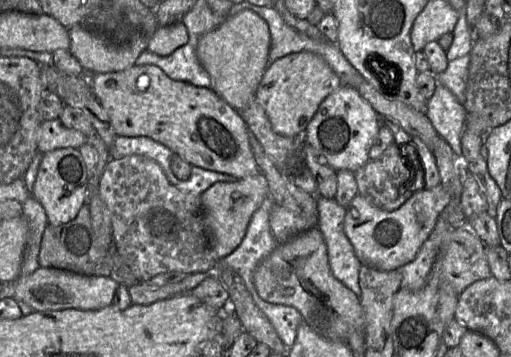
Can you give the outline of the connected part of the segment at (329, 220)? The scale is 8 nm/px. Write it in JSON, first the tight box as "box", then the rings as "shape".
{"box":[317,197,362,299],"shape":[[[324,197],[317,198],[317,206],[317,227],[326,242],[330,270],[337,280],[360,299],[359,270],[362,263],[344,232],[346,208],[339,205],[334,198]]]}

